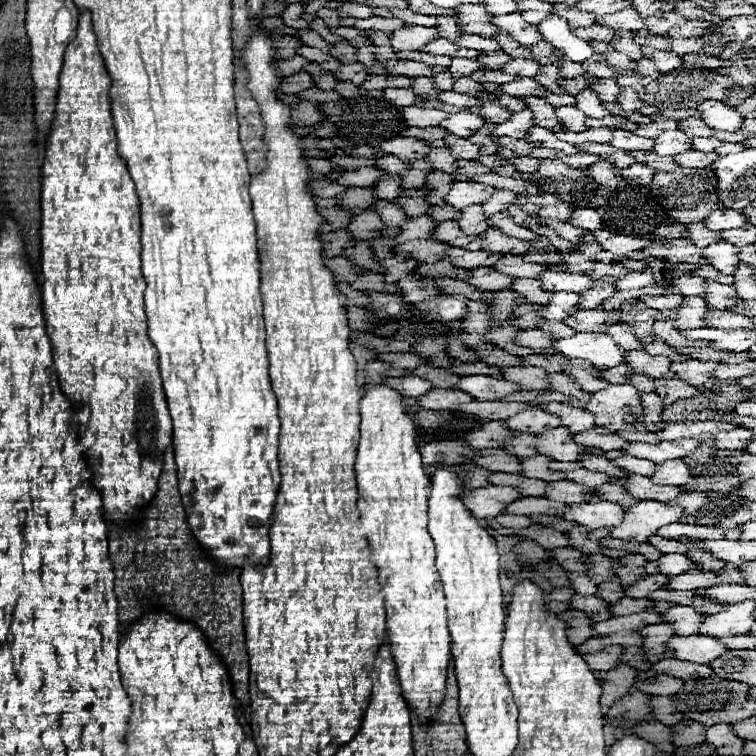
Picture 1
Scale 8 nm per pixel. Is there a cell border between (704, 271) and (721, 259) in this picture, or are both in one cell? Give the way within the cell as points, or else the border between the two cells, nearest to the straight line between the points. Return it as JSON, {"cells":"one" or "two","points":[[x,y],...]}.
{"cells":"two","points":[[710,263],[714,267],[716,267],[716,269],[719,269],[722,273],[724,273],[724,275],[733,275]]}

